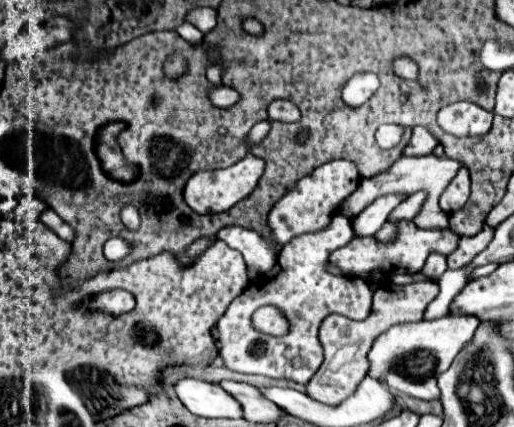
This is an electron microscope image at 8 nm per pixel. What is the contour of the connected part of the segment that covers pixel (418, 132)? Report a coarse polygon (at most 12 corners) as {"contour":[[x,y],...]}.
{"contour":[[416,127],[404,155],[432,153],[438,139]]}

